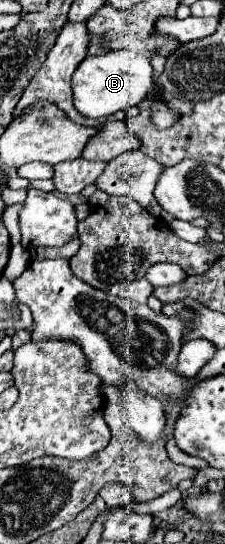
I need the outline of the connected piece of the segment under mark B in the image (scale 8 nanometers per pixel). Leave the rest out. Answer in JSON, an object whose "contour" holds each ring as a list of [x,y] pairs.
{"contour":[[[114,50],[100,56],[88,56],[80,62],[72,76],[74,106],[86,118],[102,118],[118,110],[126,110],[128,106],[142,102],[150,86],[152,86],[150,60],[130,50]]]}

